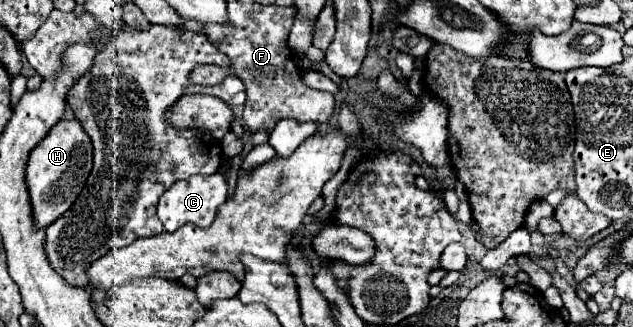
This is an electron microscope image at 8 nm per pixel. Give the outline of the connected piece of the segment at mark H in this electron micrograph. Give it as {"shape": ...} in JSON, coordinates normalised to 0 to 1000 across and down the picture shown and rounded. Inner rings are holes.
{"shape":[[[96,364],[74,419],[52,450],[39,511],[39,560],[49,615],[49,657],[62,700],[74,700],[87,670],[93,670],[125,602],[147,511],[147,443],[131,388],[115,364]]]}

